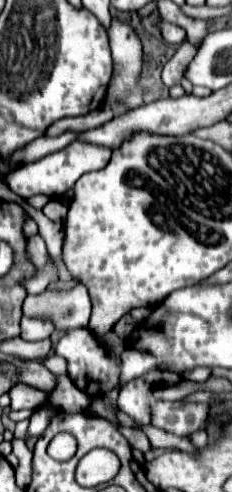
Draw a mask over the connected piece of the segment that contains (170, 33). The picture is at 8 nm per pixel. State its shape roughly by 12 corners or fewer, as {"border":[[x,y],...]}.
{"border":[[160,19],[158,26],[167,44],[181,44],[186,32]]}

